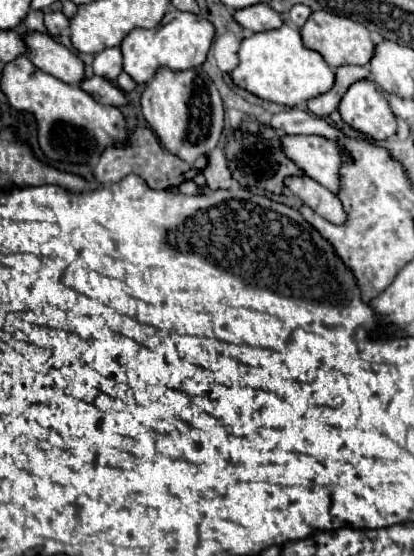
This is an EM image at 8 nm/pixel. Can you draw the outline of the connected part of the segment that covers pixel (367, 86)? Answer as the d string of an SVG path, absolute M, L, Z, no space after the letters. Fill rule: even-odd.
M373 81L351 85L339 103L339 113L351 129L373 141L385 141L397 133L397 119Z

